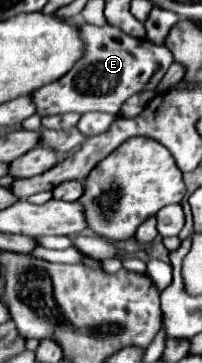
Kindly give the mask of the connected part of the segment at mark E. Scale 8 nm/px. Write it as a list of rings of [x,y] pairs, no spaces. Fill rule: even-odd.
[[[78,25],[80,39],[84,41],[84,57],[60,79],[32,91],[36,115],[64,115],[64,113],[112,113],[118,115],[122,103],[140,91],[154,91],[174,62],[165,45],[152,45],[148,39],[134,39],[110,25]]]

